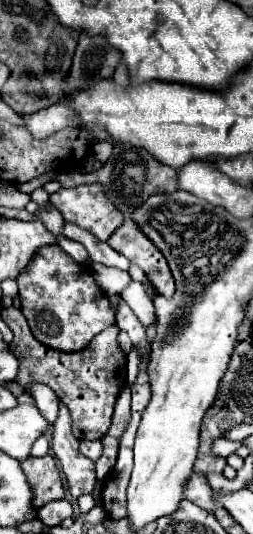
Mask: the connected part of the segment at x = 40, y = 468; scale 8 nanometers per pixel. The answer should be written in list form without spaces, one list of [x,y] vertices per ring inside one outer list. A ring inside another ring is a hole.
[[[52,455],[28,457],[26,461],[20,461],[20,465],[32,487],[34,509],[40,509],[42,505],[46,505],[50,501],[64,497],[62,479],[56,469],[56,459]]]

